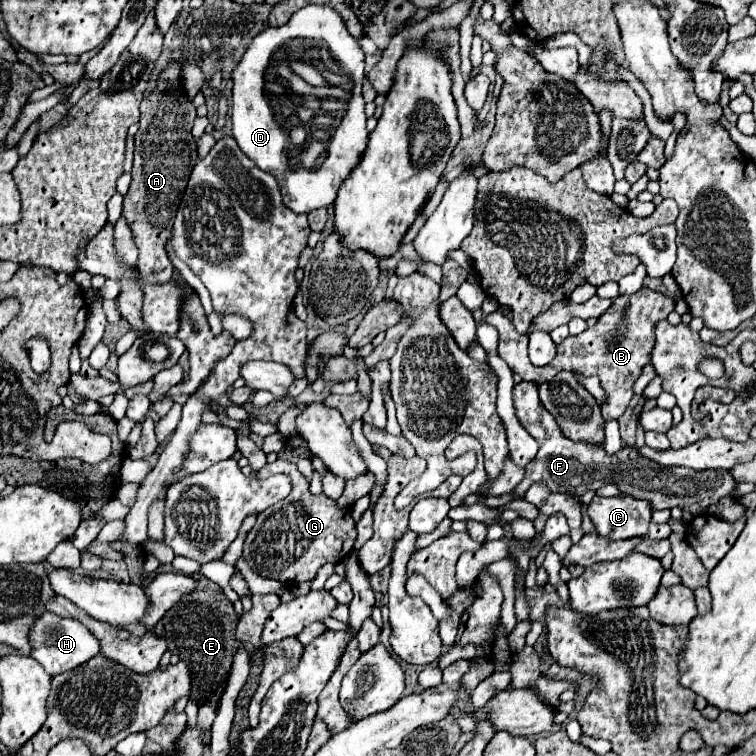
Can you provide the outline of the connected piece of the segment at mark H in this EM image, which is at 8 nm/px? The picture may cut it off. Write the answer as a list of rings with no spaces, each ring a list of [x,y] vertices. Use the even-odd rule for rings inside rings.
[[[44,613],[40,619],[36,619],[34,629],[30,633],[32,643],[32,657],[46,669],[48,675],[58,675],[70,669],[76,669],[78,665],[90,661],[94,655],[100,653],[100,645],[96,643],[96,637],[90,635],[90,631],[76,619],[66,619],[56,613]]]

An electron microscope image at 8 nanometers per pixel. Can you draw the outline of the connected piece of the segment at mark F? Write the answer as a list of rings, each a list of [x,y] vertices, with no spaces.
[[[522,381],[514,385],[514,407],[516,417],[522,427],[536,437],[540,451],[526,465],[526,477],[516,485],[512,493],[524,497],[532,483],[544,483],[554,493],[572,493],[582,495],[586,491],[598,491],[608,483],[614,483],[622,493],[628,493],[638,499],[652,501],[654,509],[672,509],[680,507],[692,515],[708,513],[712,503],[718,503],[722,497],[732,497],[736,491],[736,481],[728,471],[692,471],[688,467],[664,467],[646,457],[640,457],[632,447],[620,449],[616,455],[606,455],[602,447],[588,447],[584,443],[574,443],[562,435],[556,427],[556,421],[538,397],[538,385],[534,381]]]

